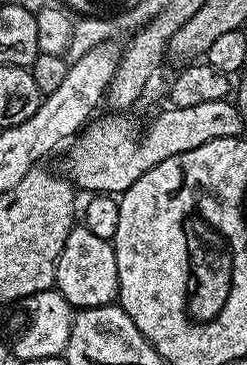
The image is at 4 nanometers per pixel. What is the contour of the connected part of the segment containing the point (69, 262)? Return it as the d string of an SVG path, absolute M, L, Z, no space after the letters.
M75 226L67 234L67 242L63 242L63 250L57 259L55 287L77 310L114 303L118 299L119 266L115 262L112 243L99 238L99 234L95 234L87 226Z

